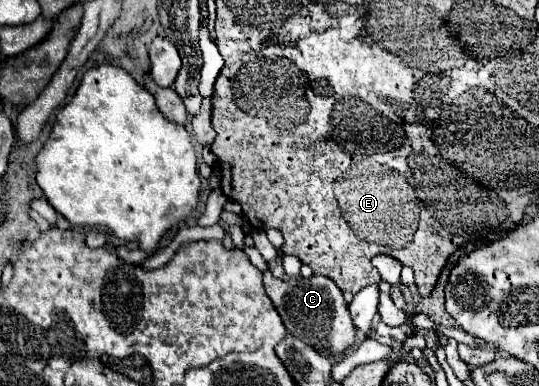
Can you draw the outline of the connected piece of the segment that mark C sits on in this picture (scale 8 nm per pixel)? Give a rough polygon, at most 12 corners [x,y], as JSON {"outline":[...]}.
{"outline":[[316,274],[264,288],[288,332],[334,356],[354,342],[348,306]]}

